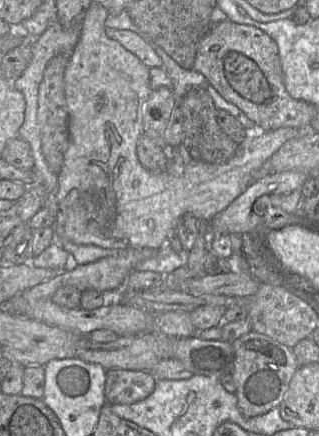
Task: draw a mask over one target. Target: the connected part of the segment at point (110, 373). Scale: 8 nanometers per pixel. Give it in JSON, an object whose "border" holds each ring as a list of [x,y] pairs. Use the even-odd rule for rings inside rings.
{"border":[[[109,369],[106,371],[105,398],[112,404],[133,404],[147,398],[156,385],[148,371]]]}

